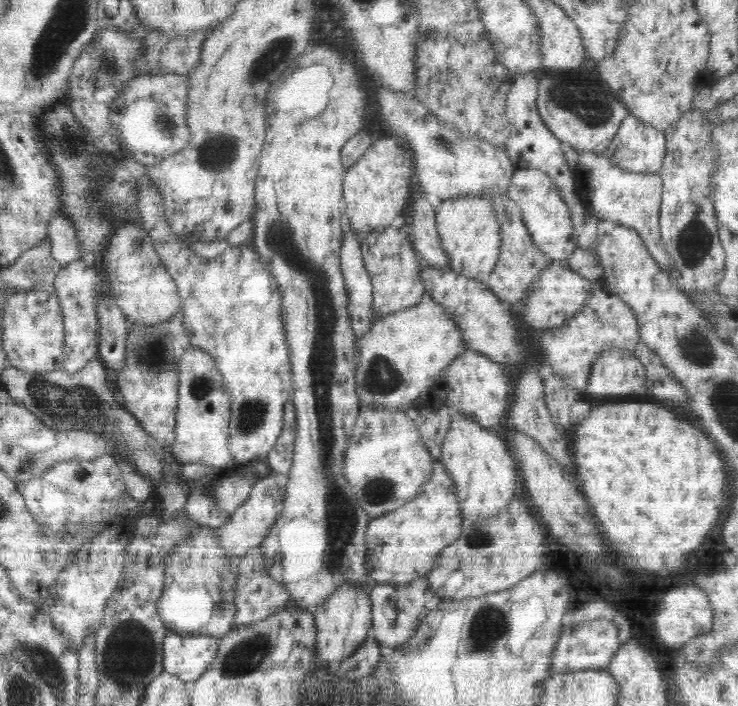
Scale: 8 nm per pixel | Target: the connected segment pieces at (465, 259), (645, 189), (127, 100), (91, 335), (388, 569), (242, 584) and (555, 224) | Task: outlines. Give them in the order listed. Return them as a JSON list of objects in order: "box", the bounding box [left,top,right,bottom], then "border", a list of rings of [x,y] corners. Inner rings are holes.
[{"box":[435,195,500,284],"border":[[[473,195],[465,197],[454,197],[452,199],[436,202],[435,223],[438,236],[440,237],[440,249],[446,255],[446,269],[454,271],[474,280],[486,284],[489,274],[494,270],[498,257],[500,256],[500,227],[494,217],[494,209],[490,201]]]},{"box":[573,153,670,270],"border":[[[582,153],[579,161],[573,165],[573,175],[580,197],[597,219],[611,220],[638,231],[658,266],[670,270],[670,258],[664,245],[660,244],[659,212],[663,186],[658,173],[626,172],[612,165],[607,154]]]},{"box":[110,75,190,168],"border":[[[137,75],[124,84],[124,90],[112,100],[110,123],[118,128],[128,144],[130,158],[148,168],[182,150],[190,138],[186,123],[186,75]]]},{"box":[54,260,101,374],"border":[[[86,260],[72,261],[66,268],[61,268],[54,280],[64,326],[64,363],[63,370],[76,374],[88,366],[88,362],[99,356],[99,323],[96,316],[94,286],[101,283],[100,270]]]},{"box":[365,460,465,590],"border":[[[435,460],[432,476],[424,487],[422,494],[399,509],[371,519],[366,530],[367,558],[365,561],[366,566],[368,566],[368,575],[370,575],[370,582],[368,582],[370,590],[374,586],[384,583],[405,585],[424,577],[433,570],[438,553],[442,552],[446,545],[452,544],[461,535],[465,527],[462,513],[460,513],[460,503],[456,499],[455,492],[456,487],[454,487],[450,475],[446,472],[443,464]]]},{"box":[234,546,291,628],"border":[[[258,546],[250,549],[248,553],[237,558],[236,566],[237,582],[234,598],[236,616],[234,628],[247,627],[258,621],[263,621],[266,617],[281,611],[291,603],[290,595],[284,589],[284,585],[278,583],[278,581],[275,581],[266,573],[262,547]]]},{"box":[506,169,577,263],"border":[[[518,169],[510,178],[506,192],[521,208],[521,218],[530,233],[532,243],[550,263],[566,262],[577,249],[576,233],[572,227],[568,205],[562,201],[554,181],[536,169]]]}]

